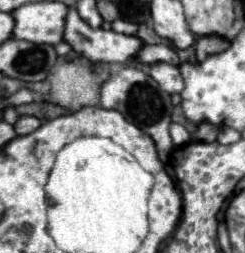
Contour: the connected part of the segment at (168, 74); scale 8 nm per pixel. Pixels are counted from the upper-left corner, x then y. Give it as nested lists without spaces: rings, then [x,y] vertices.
[[[155,63],[149,67],[149,75],[161,85],[163,91],[167,91],[169,95],[181,93],[183,91],[183,77],[179,73],[179,67],[173,67],[169,63]]]

